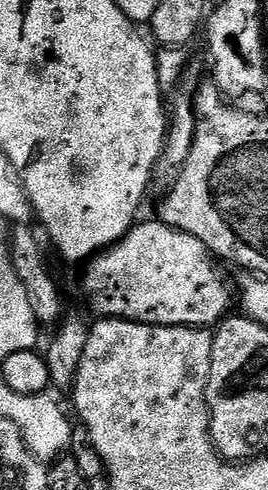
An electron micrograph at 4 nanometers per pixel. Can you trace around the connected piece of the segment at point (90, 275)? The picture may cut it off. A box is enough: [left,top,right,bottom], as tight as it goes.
[83,218,233,328]

